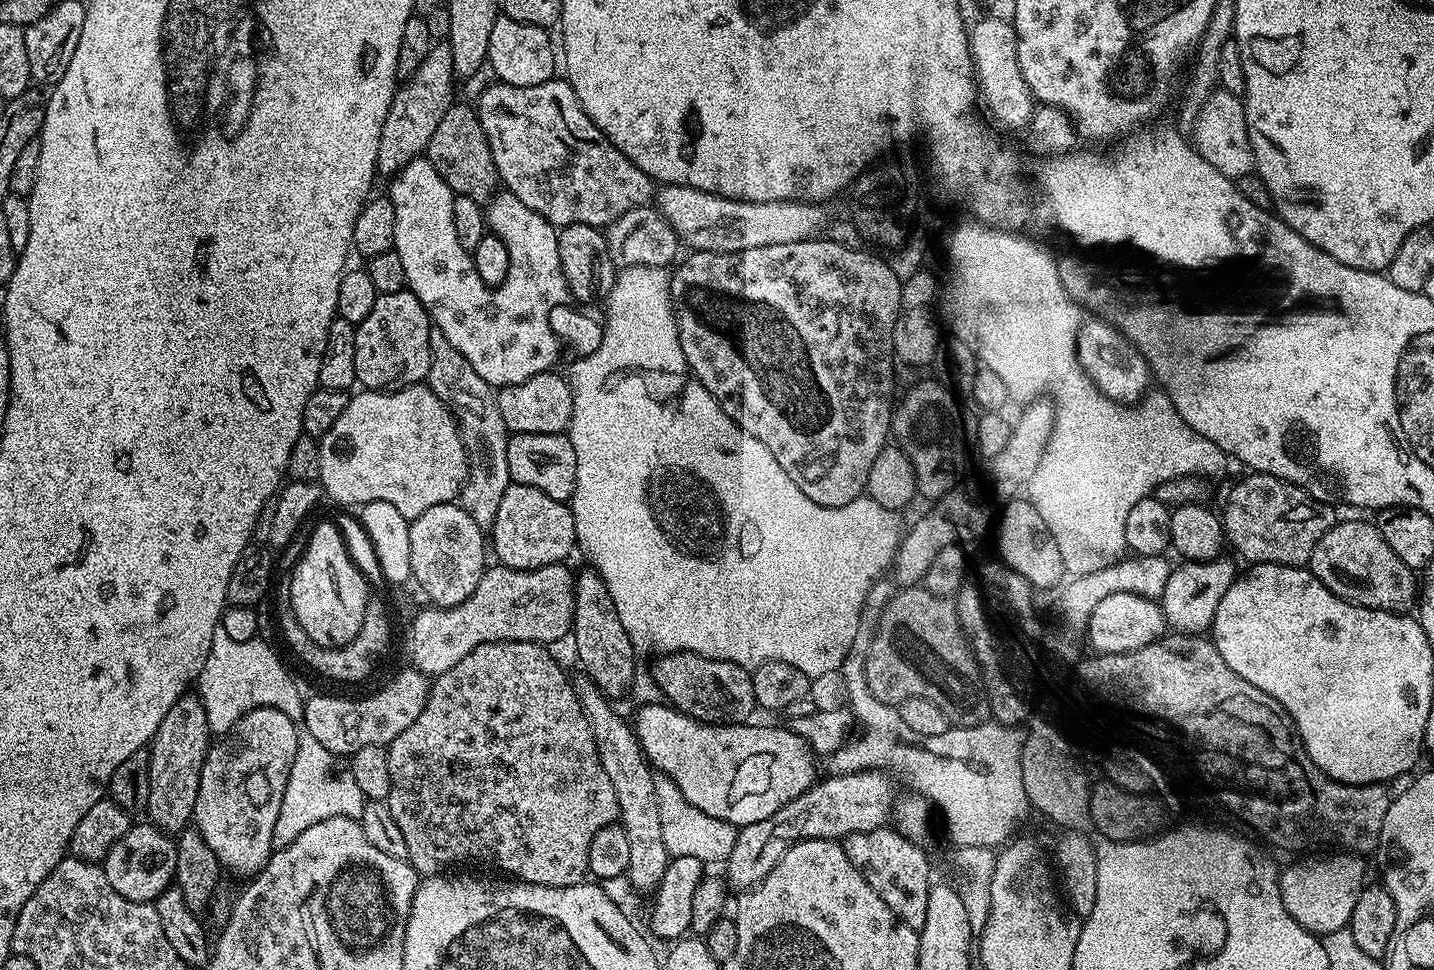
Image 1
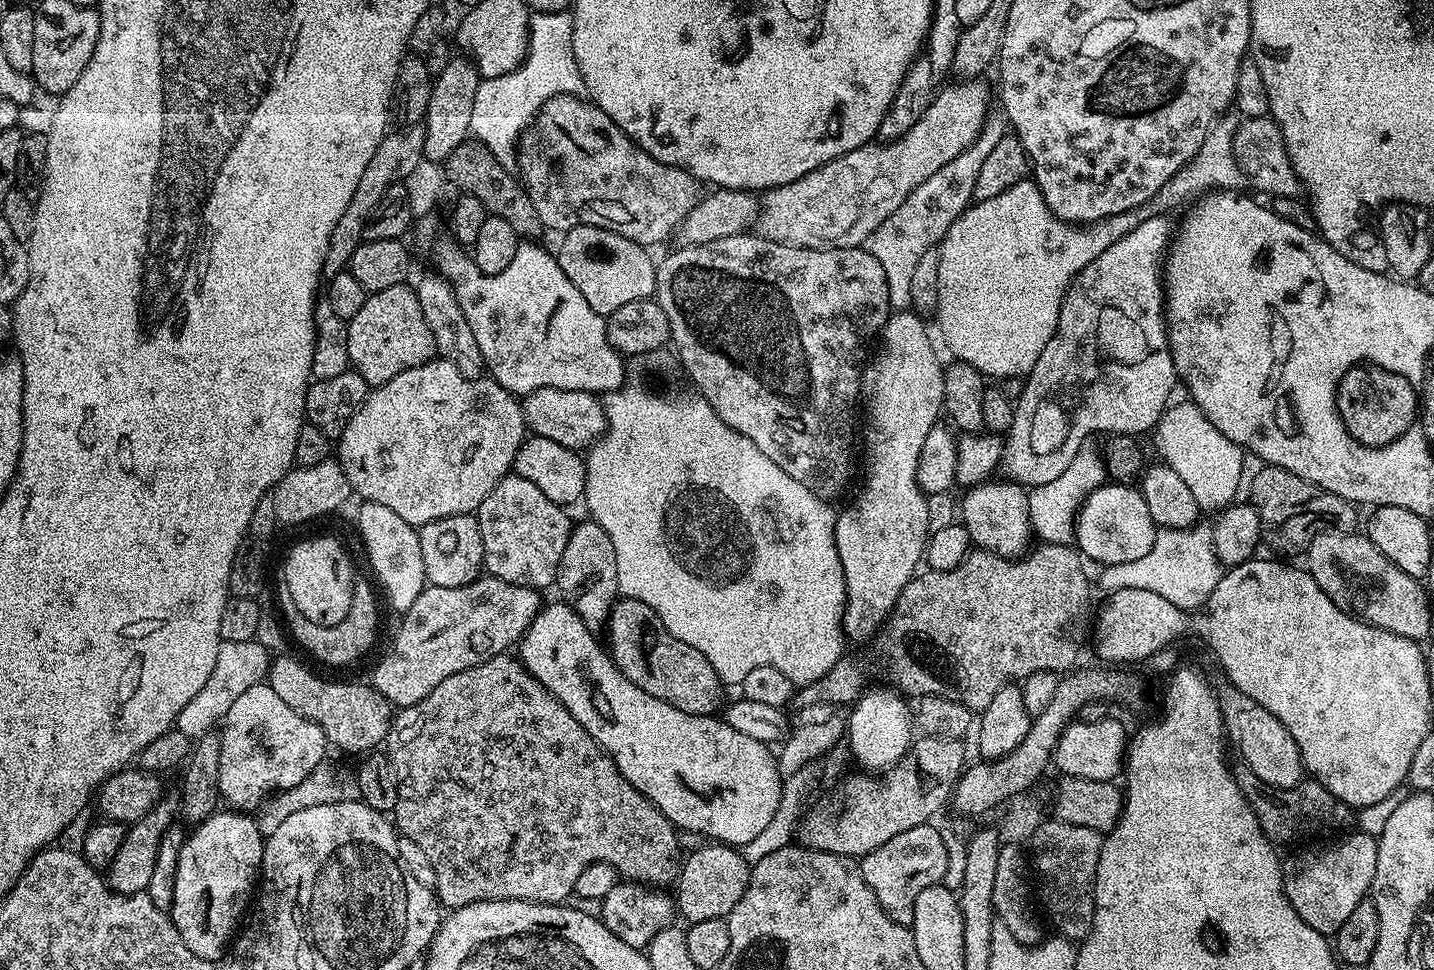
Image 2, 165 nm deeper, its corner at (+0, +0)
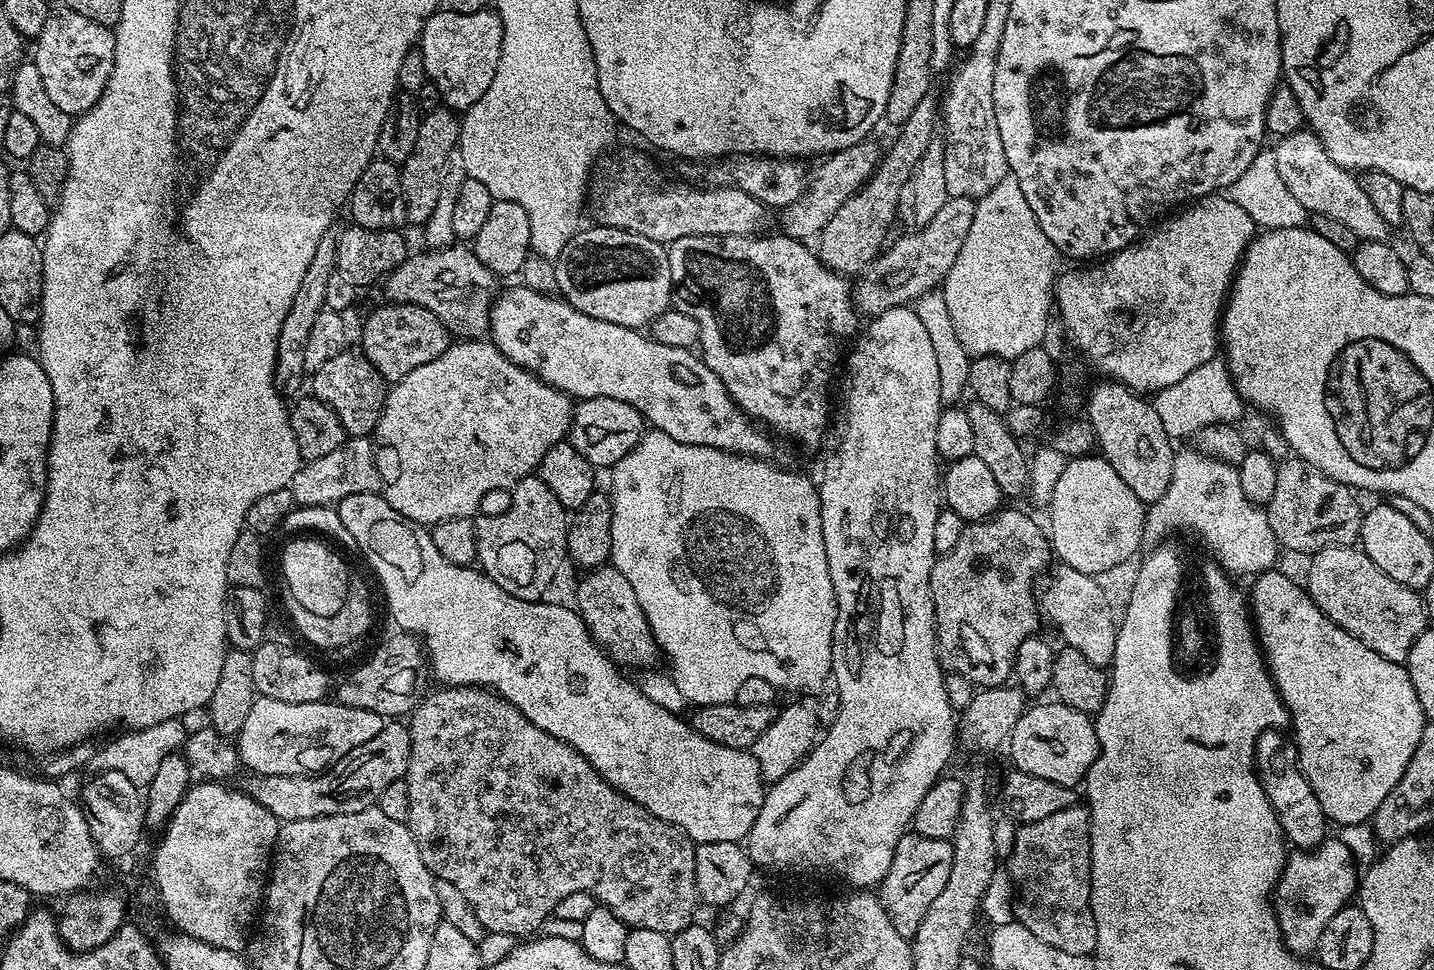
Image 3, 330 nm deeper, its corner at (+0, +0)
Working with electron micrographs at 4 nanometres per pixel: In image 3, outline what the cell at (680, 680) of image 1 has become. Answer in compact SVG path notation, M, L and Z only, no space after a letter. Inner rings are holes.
M611 563L601 564L593 568L580 580L576 588L574 607L584 619L584 625L591 632L593 640L616 661L617 665L629 664L635 670L648 670L653 667L662 653L654 634L650 630L650 622L638 606L638 598L630 582L622 574L622 570L612 567Z

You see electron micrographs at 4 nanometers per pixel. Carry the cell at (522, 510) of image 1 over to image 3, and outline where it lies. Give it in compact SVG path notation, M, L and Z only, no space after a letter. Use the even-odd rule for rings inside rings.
M536 474L519 480L510 496L512 501L505 512L475 517L476 560L484 575L498 582L506 594L523 600L540 600L560 567L566 564L570 512Z

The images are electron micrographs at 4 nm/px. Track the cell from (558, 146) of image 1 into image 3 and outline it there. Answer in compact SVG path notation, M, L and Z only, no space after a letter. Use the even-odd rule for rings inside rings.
M628 152L616 160L600 177L597 175L590 184L590 208L597 225L606 228L621 228L634 234L642 234L665 246L678 238L691 236L755 236L764 224L765 205L754 199L746 190L731 186L716 188L695 188L692 184L667 184L656 164L640 152Z

